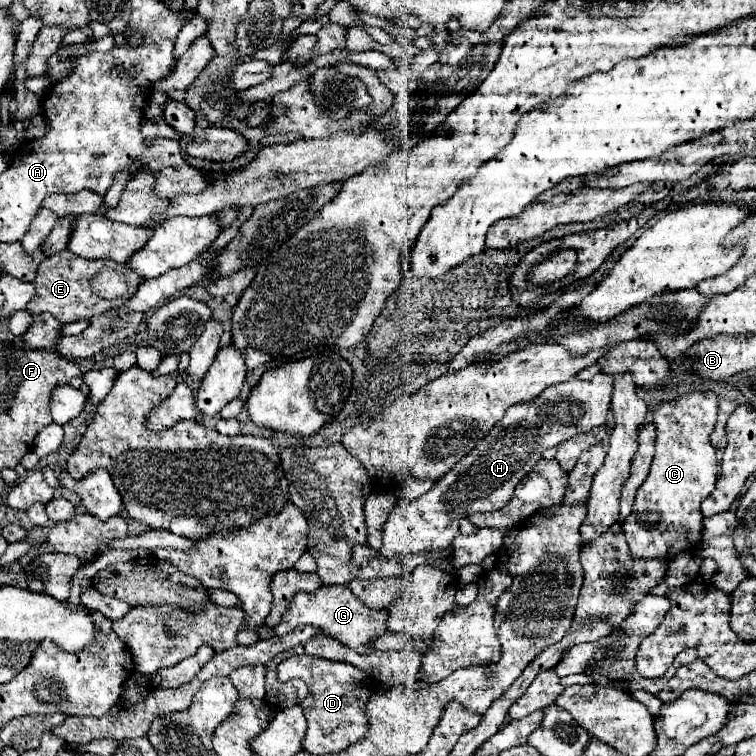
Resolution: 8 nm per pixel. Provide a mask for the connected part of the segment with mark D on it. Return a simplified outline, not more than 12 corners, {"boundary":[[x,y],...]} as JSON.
{"boundary":[[294,655],[278,679],[302,679],[308,753],[340,753],[366,735],[366,675]]}

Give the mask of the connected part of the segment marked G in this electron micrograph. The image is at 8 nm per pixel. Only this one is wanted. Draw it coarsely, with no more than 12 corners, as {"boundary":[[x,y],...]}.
{"boundary":[[346,585],[292,597],[274,635],[314,625],[358,653],[386,631],[388,611]]}

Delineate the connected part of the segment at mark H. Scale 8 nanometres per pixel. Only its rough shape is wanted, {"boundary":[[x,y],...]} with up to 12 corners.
{"boundary":[[612,377],[568,379],[506,411],[380,551],[442,551],[458,521],[502,509],[542,451],[604,425]]}

